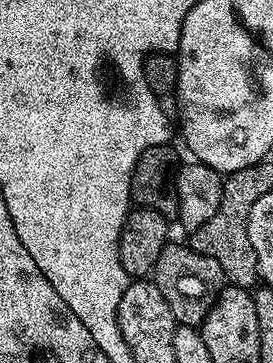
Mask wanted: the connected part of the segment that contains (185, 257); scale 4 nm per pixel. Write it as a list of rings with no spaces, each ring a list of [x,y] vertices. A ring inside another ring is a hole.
[[[166,243],[163,254],[159,254],[159,262],[155,262],[151,279],[159,286],[163,298],[167,298],[178,325],[197,328],[207,318],[209,307],[216,302],[226,278],[215,258],[194,252],[188,243],[173,243]]]

